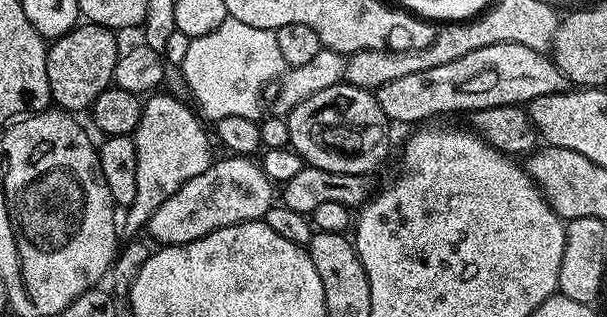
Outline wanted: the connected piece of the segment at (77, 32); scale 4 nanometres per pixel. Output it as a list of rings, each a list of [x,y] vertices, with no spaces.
[[[86,21],[74,26],[47,46],[50,97],[61,110],[71,113],[85,112],[94,104],[96,97],[100,97],[100,93],[112,86],[120,54],[117,38],[119,36],[111,28]]]

